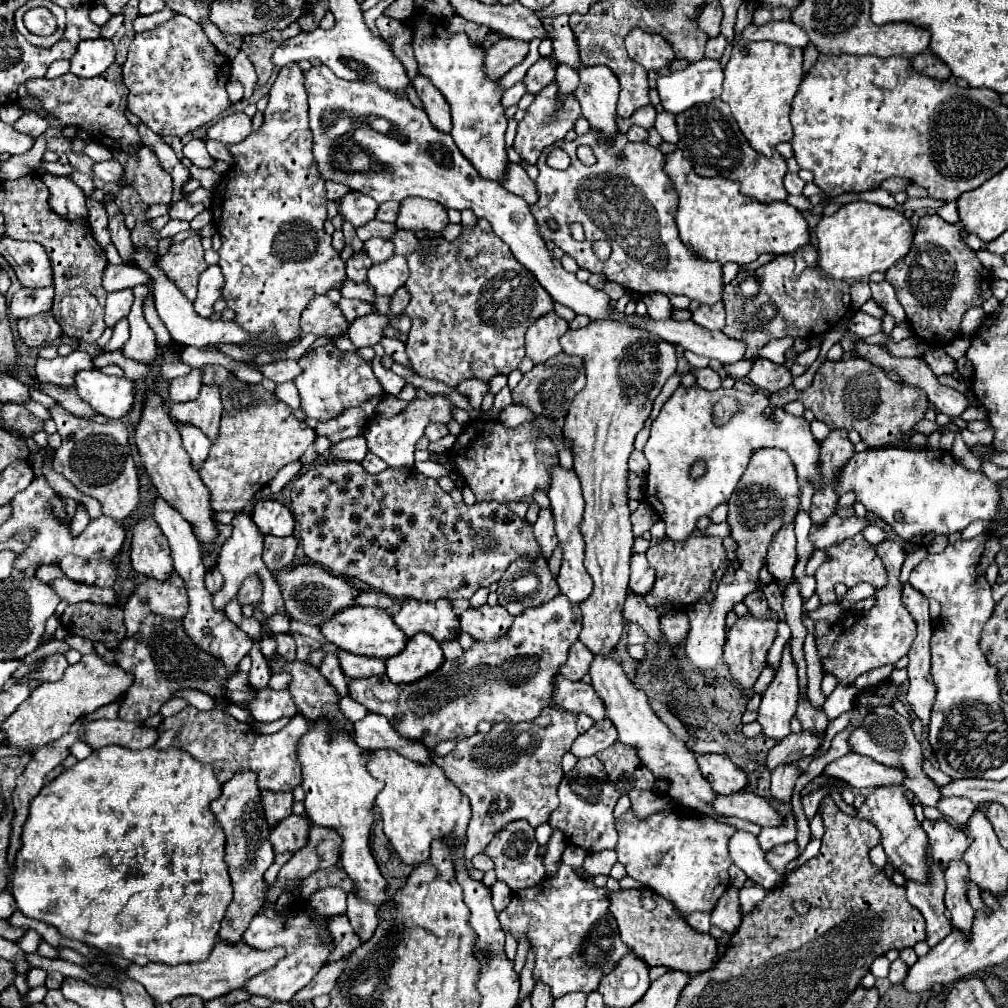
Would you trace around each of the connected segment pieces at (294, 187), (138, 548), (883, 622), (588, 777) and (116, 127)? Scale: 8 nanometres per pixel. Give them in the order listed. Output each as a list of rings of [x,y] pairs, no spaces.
[[[291,63],[291,65],[285,65],[273,87],[271,87],[271,97],[269,97],[269,105],[265,109],[265,119],[261,123],[261,127],[257,131],[251,131],[249,137],[245,137],[241,143],[235,143],[235,145],[225,145],[227,151],[231,153],[233,157],[233,165],[231,165],[231,171],[225,173],[225,177],[221,179],[221,183],[213,189],[213,203],[211,203],[211,211],[213,211],[213,223],[217,225],[219,229],[219,235],[221,235],[221,249],[217,251],[219,253],[219,267],[223,269],[223,275],[225,275],[225,287],[223,287],[223,299],[227,303],[229,309],[235,311],[235,323],[239,327],[243,327],[247,333],[251,333],[253,339],[257,339],[257,343],[277,343],[277,341],[291,341],[295,337],[301,335],[301,327],[299,327],[299,317],[301,317],[301,311],[305,309],[305,305],[309,303],[309,299],[313,295],[325,295],[329,289],[339,289],[341,281],[345,279],[345,263],[341,261],[339,253],[331,247],[331,235],[325,233],[323,229],[323,223],[327,219],[327,197],[325,197],[325,181],[321,181],[321,177],[317,177],[317,165],[313,161],[313,153],[311,153],[311,145],[313,145],[313,139],[311,139],[311,133],[309,133],[309,125],[307,125],[307,93],[305,93],[305,75],[303,75],[303,69],[297,65],[297,63]]]
[[[151,515],[143,517],[133,529],[131,563],[135,573],[143,573],[145,577],[155,577],[161,581],[173,569],[167,539]]]
[[[881,541],[875,545],[877,555],[883,559],[883,565],[887,565],[889,583],[887,587],[879,589],[875,593],[875,605],[869,609],[869,613],[851,615],[851,619],[857,619],[851,627],[847,627],[843,621],[831,625],[829,633],[815,639],[817,653],[823,665],[823,673],[831,673],[837,677],[837,683],[849,685],[853,683],[861,673],[867,673],[871,669],[883,667],[883,665],[895,665],[901,657],[907,655],[909,645],[913,643],[915,633],[915,621],[909,615],[907,607],[901,601],[901,583],[899,583],[899,569],[905,561],[905,549],[895,541]]]
[[[597,757],[579,759],[575,769],[569,771],[561,785],[559,785],[559,807],[551,813],[549,825],[557,827],[565,833],[567,841],[573,845],[579,845],[587,849],[589,853],[603,851],[603,849],[615,849],[617,845],[617,829],[613,819],[613,807],[621,793],[613,787],[613,783],[607,779],[605,767]]]
[[[111,63],[107,71],[103,71],[99,77],[93,79],[79,79],[73,73],[65,73],[55,79],[29,79],[27,83],[27,95],[41,101],[41,111],[33,111],[41,115],[49,127],[81,127],[89,133],[89,139],[111,149],[111,151],[123,151],[131,157],[137,157],[137,151],[141,149],[141,139],[137,133],[137,127],[129,123],[125,117],[127,109],[127,87],[123,83],[123,73],[117,63]]]

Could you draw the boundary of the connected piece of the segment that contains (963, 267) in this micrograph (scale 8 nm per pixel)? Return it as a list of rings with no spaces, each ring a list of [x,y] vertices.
[[[939,215],[921,217],[909,253],[885,271],[885,279],[897,289],[899,303],[915,335],[931,347],[953,341],[959,335],[963,313],[971,307],[981,307],[991,297],[993,275],[981,265],[975,251],[959,239],[959,229],[961,223],[951,225]]]

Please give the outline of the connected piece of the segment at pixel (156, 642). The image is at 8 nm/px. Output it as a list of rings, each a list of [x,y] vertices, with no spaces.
[[[161,615],[147,617],[137,637],[121,641],[121,645],[115,649],[115,661],[119,667],[133,675],[133,685],[123,695],[119,709],[119,719],[123,721],[141,721],[157,715],[159,707],[169,701],[177,689],[183,687],[199,689],[209,695],[221,695],[225,689],[229,699],[241,707],[245,707],[245,701],[253,695],[247,673],[239,671],[233,675],[233,679],[227,679],[223,665],[215,657],[201,653],[201,649],[189,641],[189,637],[183,633],[181,621],[169,621]]]

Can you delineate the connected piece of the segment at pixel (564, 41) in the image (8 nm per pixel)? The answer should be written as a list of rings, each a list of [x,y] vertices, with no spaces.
[[[561,15],[561,17],[551,17],[549,21],[543,21],[543,25],[545,25],[549,39],[553,41],[555,59],[559,63],[565,63],[571,69],[579,71],[583,63],[581,63],[581,57],[579,57],[577,39],[575,39],[567,21],[569,21],[569,15]]]

